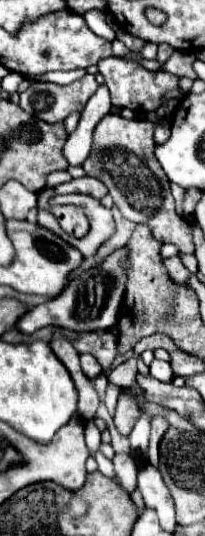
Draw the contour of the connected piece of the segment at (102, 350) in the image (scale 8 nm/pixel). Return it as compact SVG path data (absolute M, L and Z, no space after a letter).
M83 331L79 333L79 337L75 339L75 349L79 349L79 353L91 353L97 357L97 361L101 363L103 371L109 369L109 365L115 359L115 347L117 347L117 339L111 331Z

